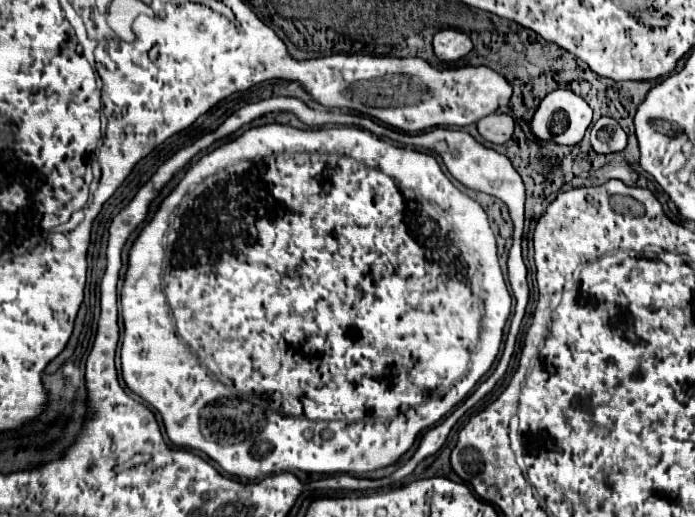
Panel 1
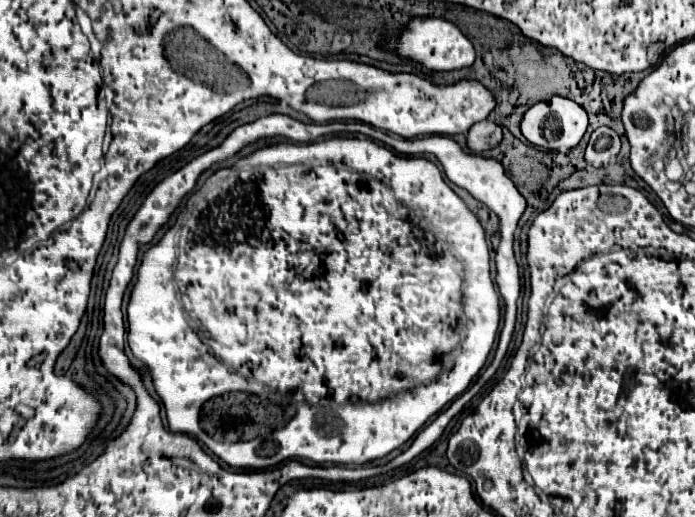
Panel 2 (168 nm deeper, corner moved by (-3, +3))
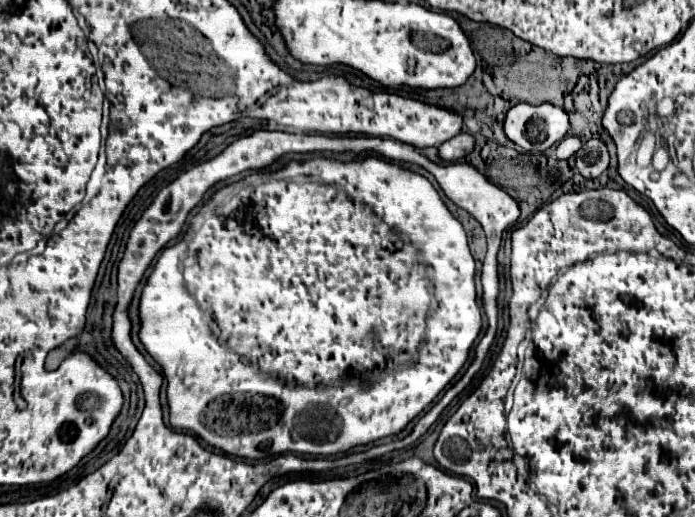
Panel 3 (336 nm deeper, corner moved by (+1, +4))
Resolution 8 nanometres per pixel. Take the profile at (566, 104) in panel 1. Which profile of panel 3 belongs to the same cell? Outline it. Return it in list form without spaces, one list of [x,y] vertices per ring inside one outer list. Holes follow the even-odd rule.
[[[518,103],[506,113],[504,131],[524,151],[544,153],[570,133],[570,119],[562,107],[552,103]]]

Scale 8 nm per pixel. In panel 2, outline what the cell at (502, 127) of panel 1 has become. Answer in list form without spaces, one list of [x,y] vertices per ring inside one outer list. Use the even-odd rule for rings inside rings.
[[[490,120],[478,122],[468,130],[468,150],[474,154],[498,146],[500,140],[502,140],[502,128]]]

